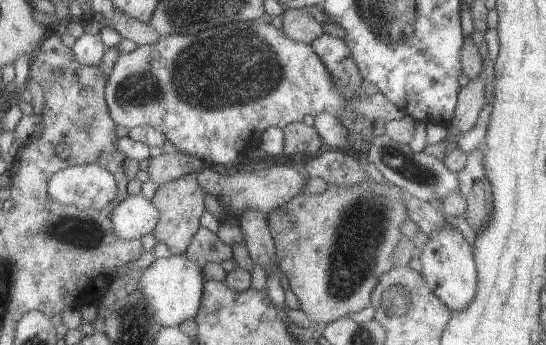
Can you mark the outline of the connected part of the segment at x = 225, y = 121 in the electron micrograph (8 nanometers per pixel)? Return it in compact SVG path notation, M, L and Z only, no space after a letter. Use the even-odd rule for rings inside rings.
M263 19L251 20L248 22L235 22L227 25L220 25L217 27L209 28L208 30L202 30L197 34L176 34L176 36L161 36L158 42L150 45L138 45L136 50L131 53L121 54L120 58L116 61L114 70L110 73L107 80L106 98L107 105L112 115L112 118L129 130L136 127L149 126L152 128L158 128L166 134L167 141L177 147L178 151L186 152L192 156L198 156L202 158L208 165L220 166L224 169L238 168L245 163L248 158L248 152L250 149L254 149L260 146L260 138L262 135L272 127L284 128L292 122L304 120L304 116L308 114L313 117L322 114L322 112L328 112L335 116L337 119L346 114L346 112L352 112L356 116L362 116L366 118L368 122L376 122L376 120L396 120L405 116L405 114L396 108L395 104L392 104L387 97L377 91L375 94L368 96L356 96L356 98L346 98L344 94L340 94L336 90L336 82L328 70L328 66L324 64L324 61L312 48L311 44L303 42L296 42L285 35L284 29L280 30L276 28L272 23L268 23Z

